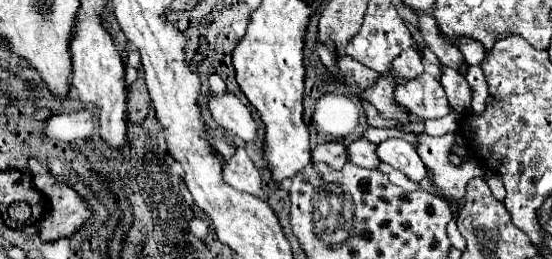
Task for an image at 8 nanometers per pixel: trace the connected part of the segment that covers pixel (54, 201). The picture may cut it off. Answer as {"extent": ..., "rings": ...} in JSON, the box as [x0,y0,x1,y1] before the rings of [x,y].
{"extent":[28,159,90,241],"rings":[[[36,159],[28,161],[28,173],[36,191],[42,191],[48,199],[48,215],[36,223],[38,237],[42,241],[56,241],[78,231],[90,217],[86,203],[68,185],[56,181]]]}

